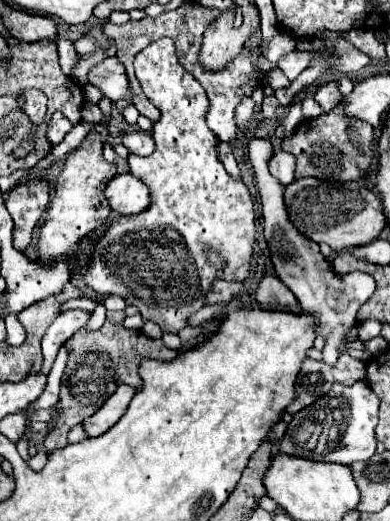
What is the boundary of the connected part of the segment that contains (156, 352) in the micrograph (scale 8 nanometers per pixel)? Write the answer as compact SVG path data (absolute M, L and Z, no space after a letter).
M105 321L101 329L97 331L87 331L87 329L79 329L73 337L69 337L65 341L65 347L69 351L69 357L67 357L67 367L65 367L65 373L63 373L63 379L61 379L61 391L59 391L59 405L61 405L61 417L57 421L57 427L47 435L45 439L45 449L51 453L59 447L65 447L67 445L67 433L73 425L81 425L83 419L91 417L103 403L105 399L109 399L117 385L115 385L115 373L117 373L117 381L139 381L141 385L141 377L137 373L139 369L139 361L141 359L163 359L163 361L173 361L177 357L177 351L169 349L163 345L161 339L151 339L147 335L143 335L141 331L131 331L131 329L125 329L121 323L115 323L115 321Z

